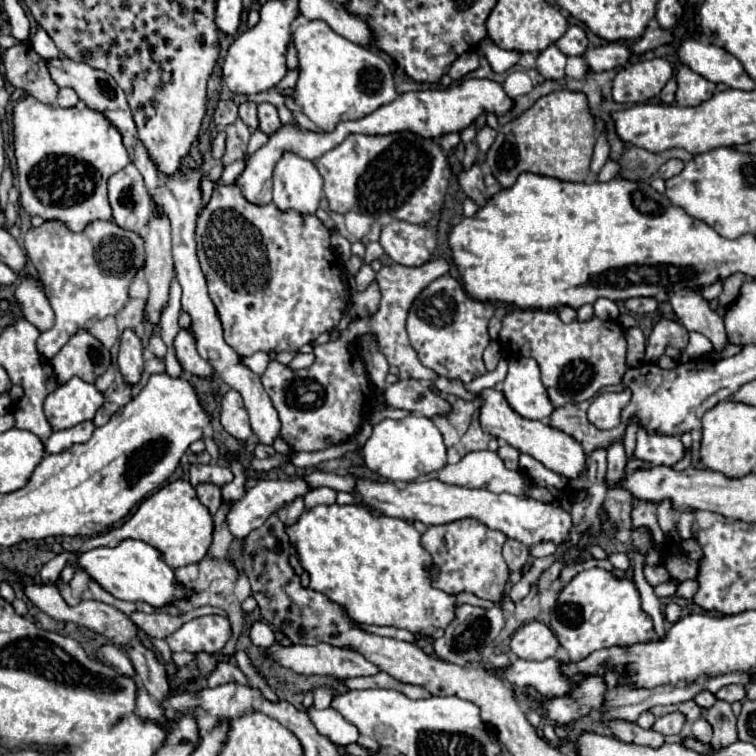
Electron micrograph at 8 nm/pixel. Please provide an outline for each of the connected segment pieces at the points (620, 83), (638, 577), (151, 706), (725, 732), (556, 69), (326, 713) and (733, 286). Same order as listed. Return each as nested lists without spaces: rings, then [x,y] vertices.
[[[663,58],[641,60],[621,68],[613,80],[613,100],[639,104],[655,98],[673,76],[673,66]]]
[[[635,554],[635,586],[641,594],[641,600],[643,600],[643,610],[653,618],[653,624],[655,624],[655,632],[657,636],[663,636],[663,614],[661,614],[661,606],[659,606],[659,598],[653,594],[653,586],[647,584],[645,576],[643,576],[643,566],[645,566],[645,560],[639,558],[639,554]]]
[[[139,686],[139,694],[137,694],[137,714],[139,714],[141,718],[151,718],[153,722],[161,724],[159,718],[161,718],[161,714],[163,714],[163,708],[161,708],[161,706],[155,706],[155,702],[151,702],[151,698],[149,698],[149,694],[145,692],[143,686]]]
[[[717,700],[717,704],[711,710],[703,710],[707,716],[707,722],[713,726],[713,750],[723,750],[737,742],[737,726],[735,726],[735,714],[731,710],[729,702]]]
[[[551,44],[537,54],[537,72],[547,80],[561,80],[565,78],[565,62],[567,56],[561,54],[555,44]]]
[[[309,708],[307,712],[311,714],[315,728],[321,734],[327,734],[337,746],[347,746],[357,742],[359,730],[355,730],[355,726],[351,726],[351,722],[347,722],[335,708],[327,708],[327,710]]]
[[[733,274],[733,276],[729,276],[729,278],[725,278],[725,282],[723,282],[723,292],[721,292],[721,296],[719,296],[719,302],[721,302],[721,306],[729,306],[735,298],[737,298],[737,294],[739,294],[739,286],[745,282],[747,278],[743,276],[743,274]]]

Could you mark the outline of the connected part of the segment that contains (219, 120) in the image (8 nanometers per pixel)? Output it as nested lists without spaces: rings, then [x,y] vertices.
[[[229,98],[229,100],[219,100],[213,118],[215,118],[215,124],[217,124],[217,126],[227,126],[227,124],[231,124],[231,122],[237,118],[237,104],[233,102],[233,98]]]

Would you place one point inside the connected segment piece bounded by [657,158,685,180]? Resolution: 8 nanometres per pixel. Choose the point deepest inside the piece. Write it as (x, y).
(671, 167)

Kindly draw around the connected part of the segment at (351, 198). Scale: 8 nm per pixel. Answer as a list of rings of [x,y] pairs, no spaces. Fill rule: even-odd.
[[[399,132],[399,134],[387,134],[387,136],[363,136],[353,134],[333,150],[325,152],[315,162],[321,178],[323,178],[323,192],[329,202],[331,212],[347,214],[347,212],[359,212],[367,214],[375,220],[383,216],[393,216],[395,220],[405,220],[411,224],[423,224],[433,218],[433,214],[441,212],[443,198],[447,192],[447,184],[451,178],[451,170],[447,164],[447,156],[437,144],[437,140],[425,140],[415,138],[415,134]]]

